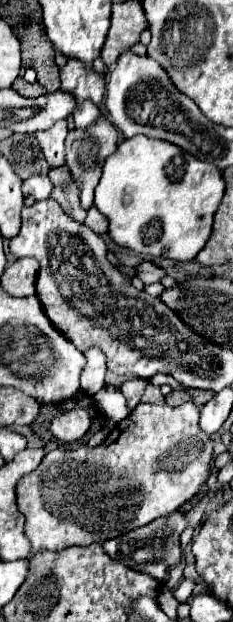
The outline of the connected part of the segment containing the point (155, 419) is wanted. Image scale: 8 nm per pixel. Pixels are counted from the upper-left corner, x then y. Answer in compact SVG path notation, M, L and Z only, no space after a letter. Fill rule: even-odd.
M186 402L186 404L180 404L180 406L158 406L158 404L138 404L130 414L128 418L124 418L118 426L124 426L116 436L104 440L100 446L96 448L90 448L86 444L74 448L74 450L64 450L64 448L56 448L52 452L48 452L42 462L38 464L36 470L32 470L30 474L26 474L18 484L16 484L16 502L18 502L18 510L24 514L26 518L26 538L30 540L30 546L32 546L32 554L36 554L38 550L64 550L68 546L88 546L92 542L104 542L104 540L110 540L118 534L124 534L128 530L134 530L134 528L140 528L140 526L146 526L150 524L152 520L156 518L162 518L162 516L170 516L174 514L184 502L188 502L202 484L206 484L208 476L210 476L210 468L212 468L212 438L200 428L198 424L198 418L200 418L200 410L194 406L194 402ZM98 476L114 476L114 482L106 480L106 478L98 478ZM98 492L108 492L106 498L100 498L102 494Z

